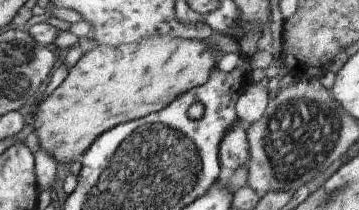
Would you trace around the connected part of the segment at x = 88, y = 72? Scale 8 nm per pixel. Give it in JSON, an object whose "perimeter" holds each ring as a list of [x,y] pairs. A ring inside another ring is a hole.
{"perimeter":[[[170,36],[149,37],[136,43],[98,45],[86,52],[76,65],[70,68],[65,80],[51,95],[27,111],[27,117],[31,119],[39,138],[40,147],[57,163],[72,164],[72,161],[84,154],[90,144],[104,132],[118,124],[157,112],[188,90],[205,84],[219,62],[219,57],[215,58],[212,54],[213,50],[215,46],[207,46],[198,40]]]}

